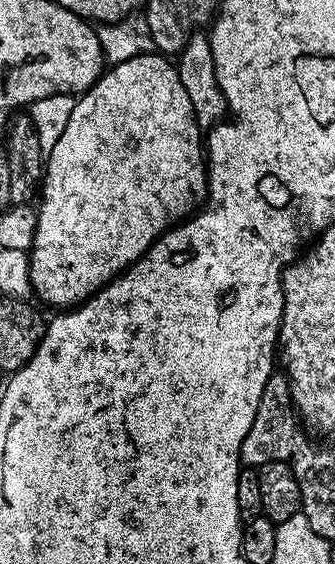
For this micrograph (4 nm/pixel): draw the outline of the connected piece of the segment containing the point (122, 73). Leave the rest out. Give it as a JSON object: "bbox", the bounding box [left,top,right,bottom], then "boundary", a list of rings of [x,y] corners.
{"bbox":[29,52,207,307],"boundary":[[[158,52],[137,55],[133,59],[125,59],[125,63],[111,65],[100,77],[98,83],[76,100],[72,114],[65,126],[65,131],[57,143],[53,144],[51,153],[45,157],[45,172],[41,182],[41,196],[37,204],[37,227],[33,235],[33,243],[29,250],[29,275],[31,276],[31,291],[40,297],[47,305],[55,307],[74,307],[92,297],[97,290],[102,289],[119,276],[124,269],[134,261],[141,259],[149,251],[151,244],[163,236],[168,229],[180,224],[192,216],[207,199],[207,163],[205,160],[205,141],[201,136],[201,126],[195,120],[193,103],[189,99],[189,91],[181,87],[179,70],[171,65],[166,56]]]}

